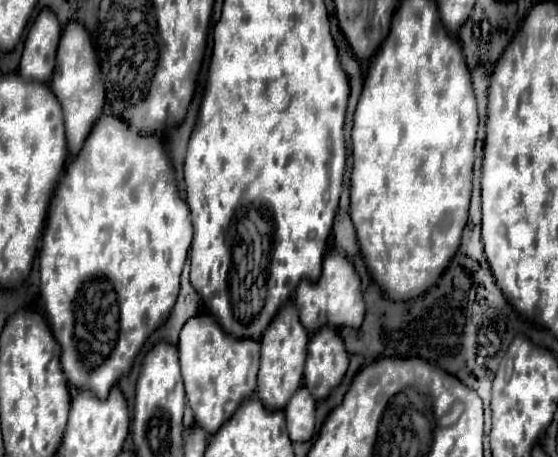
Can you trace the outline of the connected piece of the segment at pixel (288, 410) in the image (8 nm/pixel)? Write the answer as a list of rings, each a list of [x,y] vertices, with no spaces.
[[[300,387],[284,407],[288,433],[292,441],[308,441],[314,433],[314,413],[316,401],[306,387]]]

